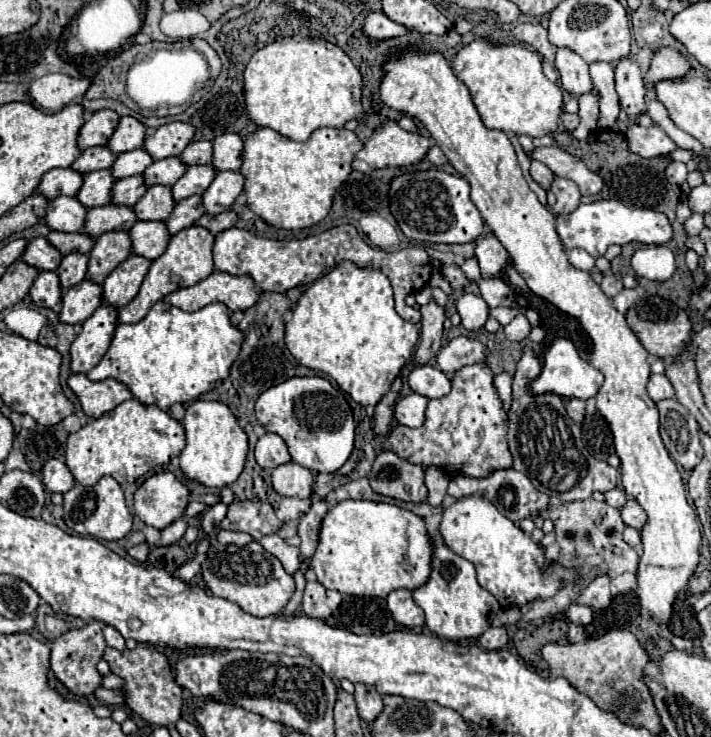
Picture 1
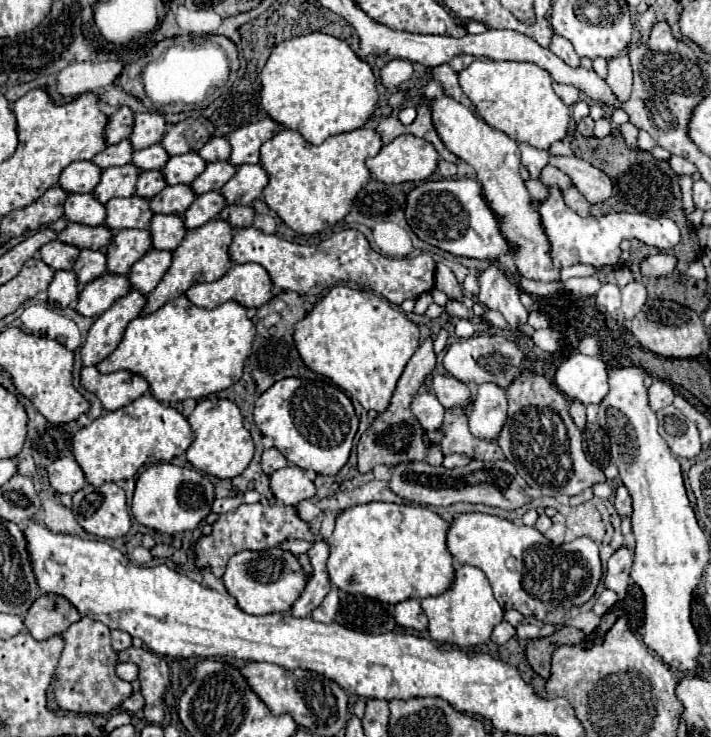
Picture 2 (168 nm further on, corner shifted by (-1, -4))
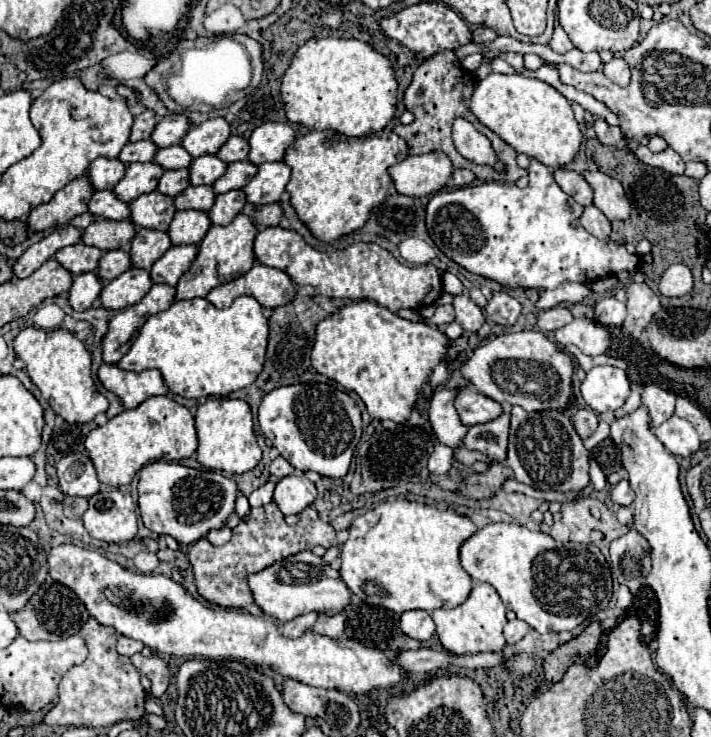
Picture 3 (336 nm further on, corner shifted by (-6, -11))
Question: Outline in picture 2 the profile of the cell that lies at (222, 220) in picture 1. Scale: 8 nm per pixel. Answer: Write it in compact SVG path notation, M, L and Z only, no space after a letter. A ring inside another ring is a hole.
M227 205L221 213L219 219L227 221L233 229L237 227L249 227L253 223L253 207L237 207L237 205Z

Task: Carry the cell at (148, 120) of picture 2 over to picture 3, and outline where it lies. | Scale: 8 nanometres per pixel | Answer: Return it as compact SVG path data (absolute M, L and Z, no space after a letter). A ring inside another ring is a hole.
M168 114L156 124L150 140L158 144L158 148L174 146L182 142L188 128L190 128L190 120L186 114Z

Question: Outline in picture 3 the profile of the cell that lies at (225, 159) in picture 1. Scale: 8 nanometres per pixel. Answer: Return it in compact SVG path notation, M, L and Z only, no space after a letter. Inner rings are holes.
M266 122L258 126L250 136L250 156L248 160L256 166L264 162L282 160L290 144L294 144L296 134L290 124L280 122Z

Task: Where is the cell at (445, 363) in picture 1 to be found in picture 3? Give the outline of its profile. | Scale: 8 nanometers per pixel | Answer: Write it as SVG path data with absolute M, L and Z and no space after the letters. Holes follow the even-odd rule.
M538 330L502 334L476 348L462 366L462 376L478 392L500 404L518 404L528 412L558 410L566 412L572 396L574 358L564 352L552 338Z

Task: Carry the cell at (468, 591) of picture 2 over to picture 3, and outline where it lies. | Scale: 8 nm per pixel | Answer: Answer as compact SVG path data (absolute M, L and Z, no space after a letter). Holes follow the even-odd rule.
M474 582L468 600L456 608L440 608L432 612L436 622L436 634L440 644L452 654L480 654L480 652L502 652L506 646L502 628L506 624L506 608L498 592L484 582Z

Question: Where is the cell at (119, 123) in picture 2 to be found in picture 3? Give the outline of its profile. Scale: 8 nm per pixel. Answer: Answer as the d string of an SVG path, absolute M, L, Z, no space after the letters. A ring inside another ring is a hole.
M144 110L142 114L138 114L134 118L130 142L138 142L138 140L144 140L144 138L150 138L154 128L156 128L156 114L154 114L154 110Z

